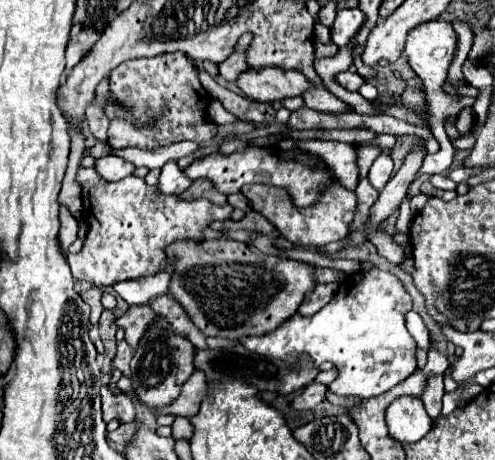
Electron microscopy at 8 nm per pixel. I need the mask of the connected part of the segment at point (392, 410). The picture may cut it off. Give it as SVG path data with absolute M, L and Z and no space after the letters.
M402 396L402 400L394 400L394 404L390 404L386 410L386 424L390 436L402 444L418 442L432 428L432 420L426 414L424 404L420 400L410 400L410 396Z

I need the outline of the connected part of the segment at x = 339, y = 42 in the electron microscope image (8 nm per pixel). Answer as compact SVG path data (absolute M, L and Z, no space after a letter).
M342 8L336 12L336 20L330 28L330 40L332 44L336 46L346 46L354 34L360 30L360 26L364 24L364 14L354 8L354 10L348 10L348 8Z

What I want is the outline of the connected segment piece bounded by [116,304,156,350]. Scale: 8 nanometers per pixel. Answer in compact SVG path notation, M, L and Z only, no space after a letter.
M144 304L144 306L130 306L120 318L116 318L116 324L118 328L124 330L126 342L136 350L140 338L144 336L144 332L154 320L156 320L154 310Z

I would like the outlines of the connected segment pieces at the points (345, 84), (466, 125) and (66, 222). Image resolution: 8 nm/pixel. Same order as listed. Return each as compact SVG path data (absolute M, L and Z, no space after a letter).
M340 72L340 74L336 74L336 78L334 78L342 88L346 88L346 90L350 90L350 92L354 92L354 90L358 90L362 84L364 84L364 80L356 74L356 72Z
M464 108L464 110L460 112L460 116L458 116L458 122L456 122L456 128L458 128L460 136L466 136L466 132L474 126L474 122L476 122L474 110L472 110L472 108Z
M60 206L60 242L62 248L66 250L74 240L76 240L76 232L78 232L78 220L70 214L70 210L66 206Z

